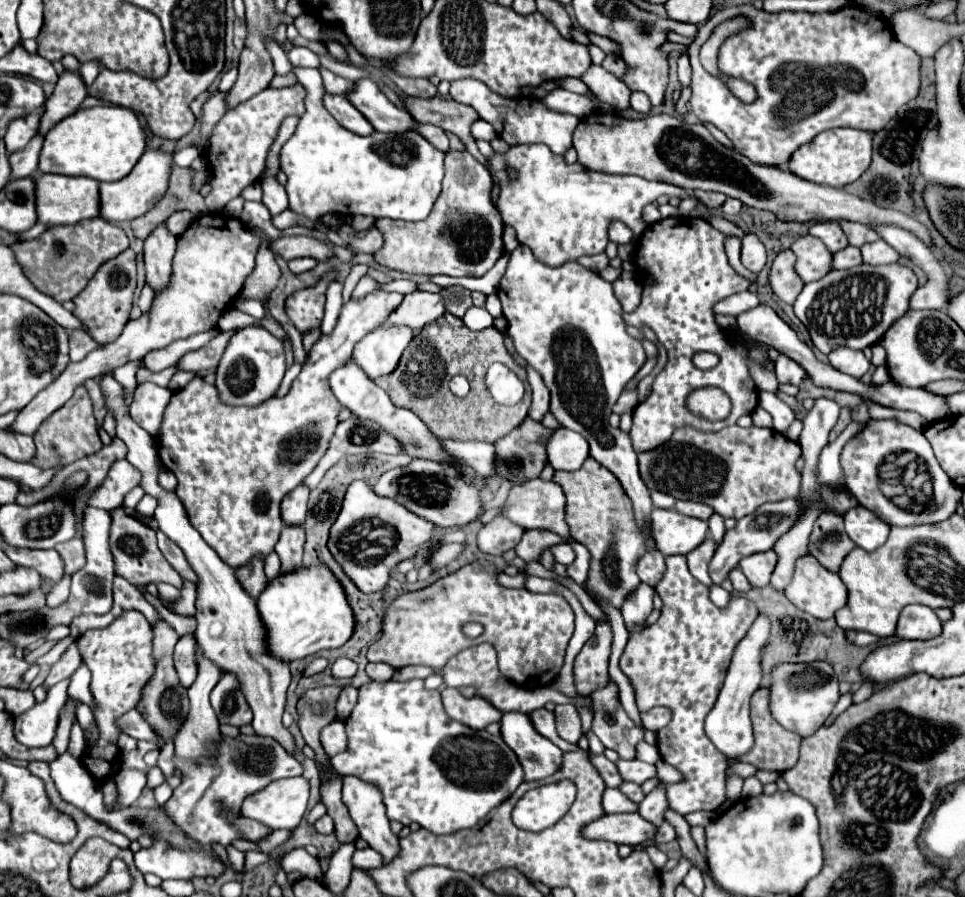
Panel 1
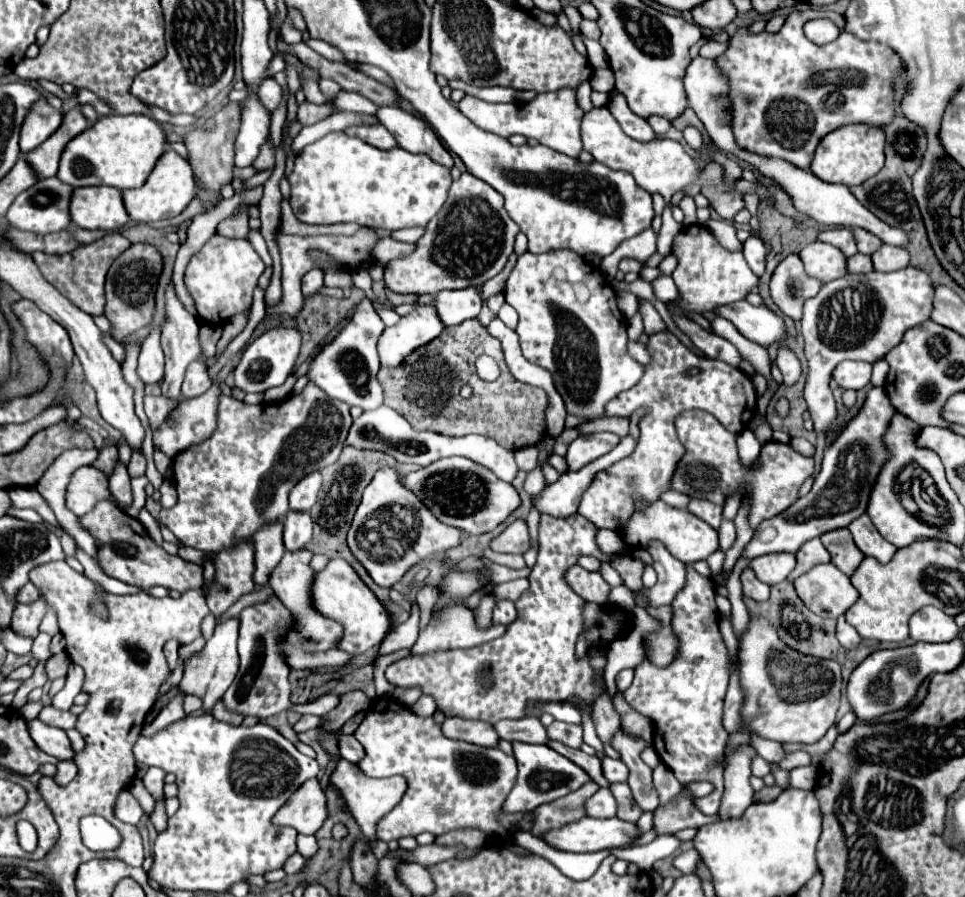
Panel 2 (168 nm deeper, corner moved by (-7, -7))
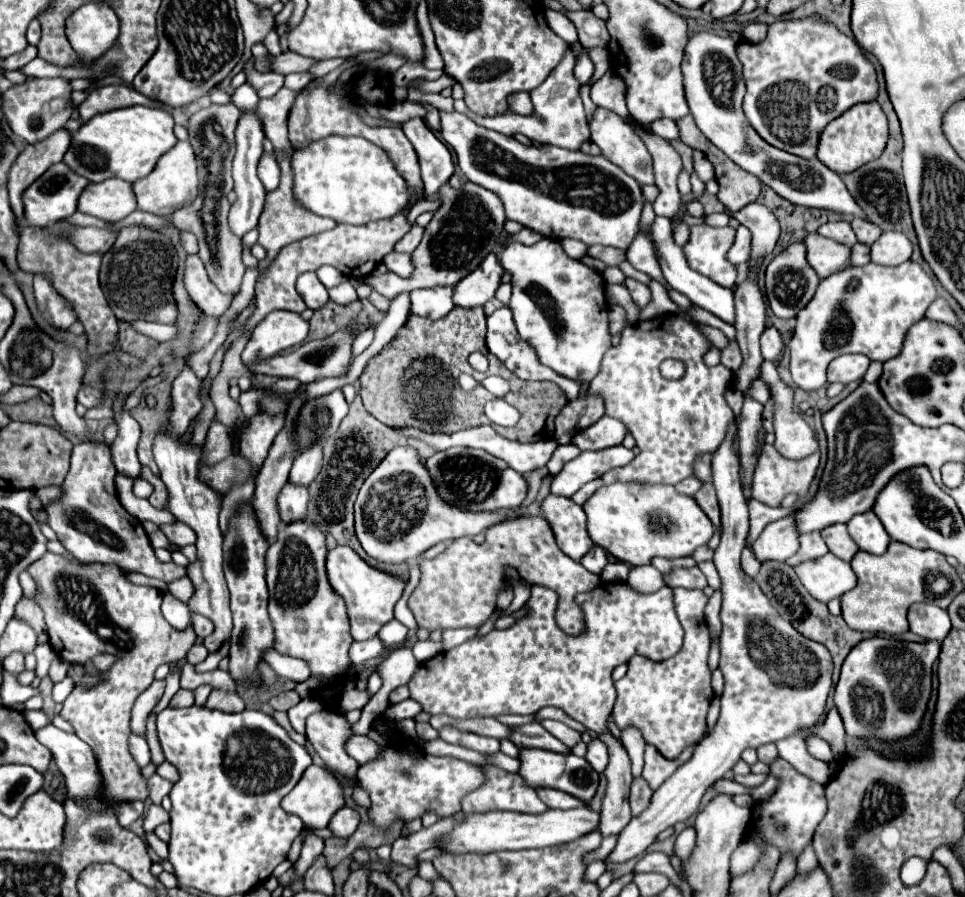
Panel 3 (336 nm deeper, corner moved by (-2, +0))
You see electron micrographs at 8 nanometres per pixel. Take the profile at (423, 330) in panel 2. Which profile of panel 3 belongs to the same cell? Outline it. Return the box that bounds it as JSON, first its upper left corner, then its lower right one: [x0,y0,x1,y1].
[410,288,454,320]

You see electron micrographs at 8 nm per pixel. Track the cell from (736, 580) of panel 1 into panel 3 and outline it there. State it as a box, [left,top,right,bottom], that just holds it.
[740,548,760,576]

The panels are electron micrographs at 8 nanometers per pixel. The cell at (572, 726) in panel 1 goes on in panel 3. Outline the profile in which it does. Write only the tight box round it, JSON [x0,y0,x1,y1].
[542,720,580,748]

